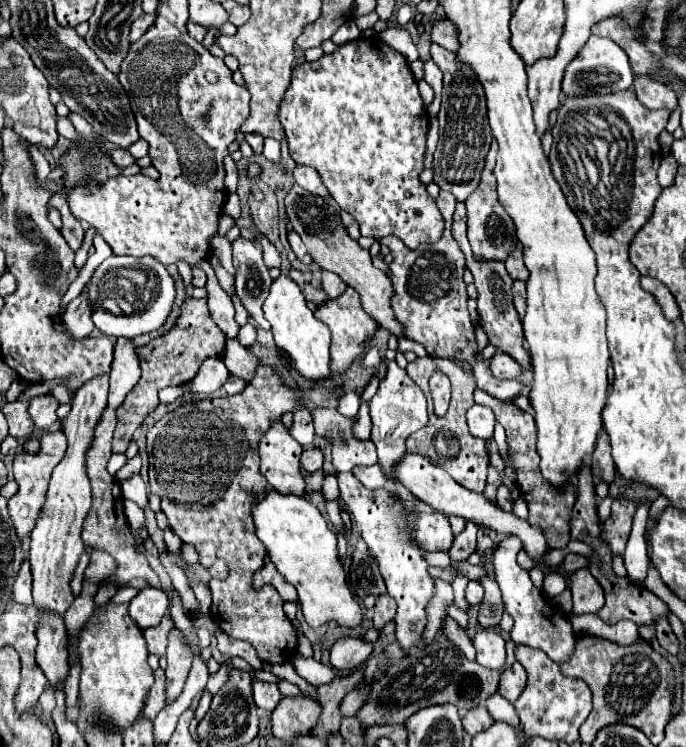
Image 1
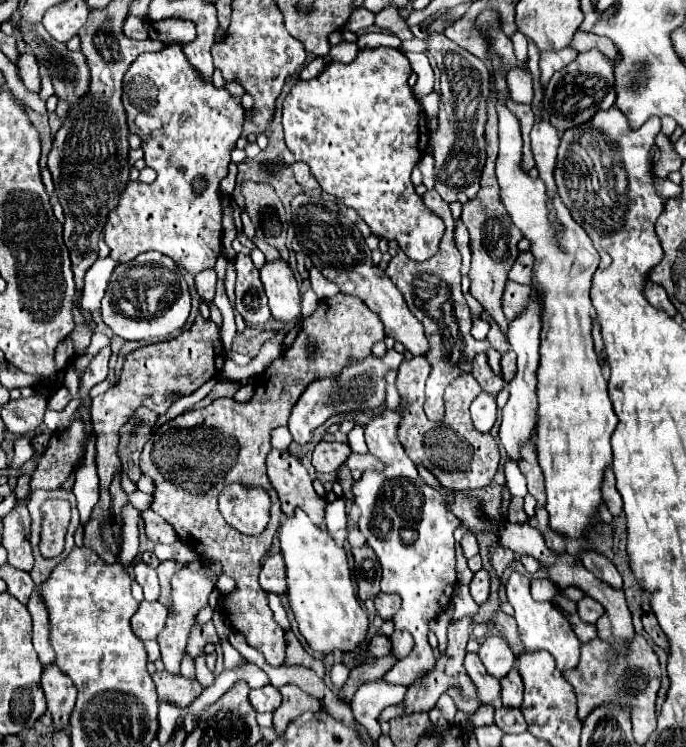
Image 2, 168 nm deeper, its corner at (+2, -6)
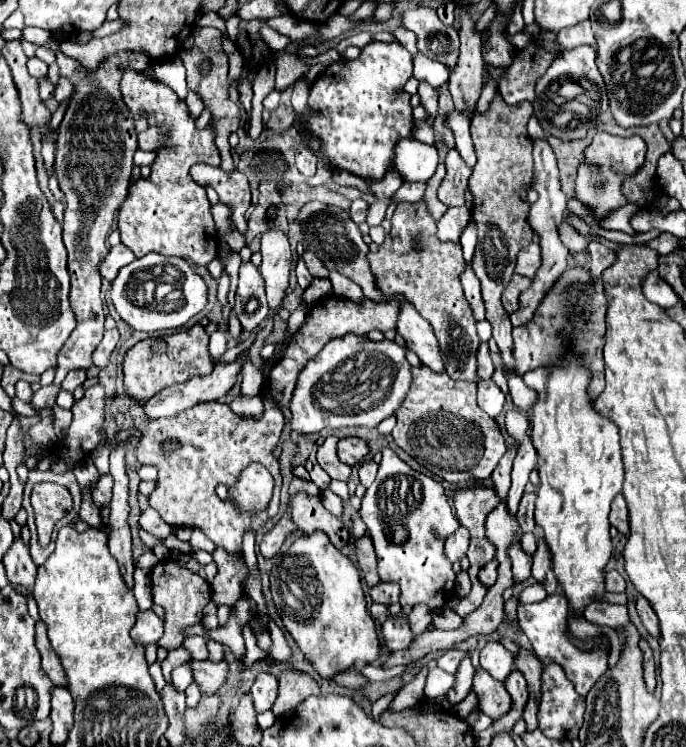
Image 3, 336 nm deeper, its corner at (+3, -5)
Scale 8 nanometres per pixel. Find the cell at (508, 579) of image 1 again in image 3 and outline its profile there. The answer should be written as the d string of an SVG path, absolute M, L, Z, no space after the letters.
M558 591L554 595L548 595L544 601L540 603L532 603L532 605L518 605L518 619L520 619L520 629L524 631L524 635L530 639L536 657L548 665L548 663L558 663L568 679L574 683L576 691L580 695L586 695L590 691L590 687L602 677L602 673L608 669L608 653L606 651L580 651L574 645L568 643L568 639L564 637L564 623L566 623L566 607L568 607L568 599Z

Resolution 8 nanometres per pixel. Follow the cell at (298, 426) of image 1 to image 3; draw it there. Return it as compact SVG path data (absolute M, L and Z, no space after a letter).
M342 335L340 339L332 339L326 347L308 361L308 365L300 371L292 399L290 399L290 413L292 413L292 431L296 433L320 433L320 431L334 431L342 427L376 427L386 417L394 415L412 383L410 363L406 359L406 349L396 345L390 339L382 339L378 343L370 341L368 337L358 335Z

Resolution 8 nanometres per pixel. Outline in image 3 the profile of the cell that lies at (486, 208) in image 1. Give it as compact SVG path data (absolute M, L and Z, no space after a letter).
M496 93L488 113L476 113L472 117L470 123L470 131L472 131L472 139L474 139L474 147L476 147L476 155L478 155L478 163L472 171L470 177L470 191L474 193L474 209L472 209L472 217L478 225L478 245L476 245L476 253L472 259L472 267L476 277L482 283L482 297L486 303L486 319L492 323L494 327L494 341L500 349L500 357L504 361L504 369L506 371L514 371L514 355L512 355L512 325L510 325L510 317L502 307L500 295L506 289L514 267L516 267L516 253L524 247L530 245L532 241L532 227L528 225L528 209L530 203L526 199L528 187L532 185L532 173L534 173L534 161L532 161L532 139L528 137L526 131L526 123L532 117L532 103L524 101L520 105L508 105L504 103L504 99L500 97L500 93Z

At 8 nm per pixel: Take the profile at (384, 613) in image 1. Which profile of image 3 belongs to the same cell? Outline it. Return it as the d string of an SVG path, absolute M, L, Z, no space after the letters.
M380 581L378 585L374 585L370 589L370 597L374 603L384 603L384 605L392 605L398 601L398 595L400 595L400 589L396 583L384 583Z

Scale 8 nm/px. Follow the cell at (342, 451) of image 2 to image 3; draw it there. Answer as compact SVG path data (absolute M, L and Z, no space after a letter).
M344 437L338 441L338 457L346 463L346 465L356 465L362 459L366 459L370 455L370 447L364 439L358 437Z

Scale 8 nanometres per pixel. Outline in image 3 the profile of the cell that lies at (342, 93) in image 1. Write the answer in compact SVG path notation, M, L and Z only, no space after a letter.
M372 41L362 49L358 59L338 61L326 67L326 71L310 87L310 99L308 99L310 109L320 111L320 115L308 117L306 127L320 139L324 155L328 157L328 161L332 161L332 167L348 171L366 181L384 177L384 173L394 161L396 141L400 137L412 135L414 117L410 107L410 95L404 91L404 85L410 77L412 77L412 57L398 41L392 43Z

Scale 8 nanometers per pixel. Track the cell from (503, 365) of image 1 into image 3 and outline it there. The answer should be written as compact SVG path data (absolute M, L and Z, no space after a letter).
M572 265L568 267L552 285L552 289L540 301L534 317L522 325L514 327L514 357L516 357L516 375L524 375L536 367L548 365L566 365L570 357L576 357L584 367L592 371L592 381L588 387L588 397L594 401L604 389L604 333L606 333L606 309L608 299L604 293L602 281L592 279L590 271Z

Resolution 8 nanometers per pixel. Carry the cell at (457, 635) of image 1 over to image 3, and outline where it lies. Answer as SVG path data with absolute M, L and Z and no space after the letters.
M476 669L476 681L472 689L480 697L480 711L488 717L498 719L510 711L512 699L504 683L496 681L490 673L484 673L484 669Z

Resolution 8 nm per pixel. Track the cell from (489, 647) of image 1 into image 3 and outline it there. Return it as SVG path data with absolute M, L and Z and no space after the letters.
M490 641L486 647L480 651L480 665L486 669L494 679L504 681L508 673L514 669L514 657L500 641Z

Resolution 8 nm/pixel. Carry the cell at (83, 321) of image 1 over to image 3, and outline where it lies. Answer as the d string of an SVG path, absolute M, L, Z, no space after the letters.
M116 245L116 247L112 247L110 249L110 253L108 253L108 257L104 259L104 263L100 265L100 275L104 277L104 279L114 279L116 275L118 275L118 271L124 267L124 265L128 265L128 263L132 263L136 257L134 257L134 253L126 247L126 245Z

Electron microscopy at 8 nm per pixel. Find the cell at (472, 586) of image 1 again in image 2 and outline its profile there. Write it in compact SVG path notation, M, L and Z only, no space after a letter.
M479 570L473 576L473 580L469 584L469 590L471 590L473 600L477 604L483 604L487 600L487 596L489 596L489 572L487 570Z

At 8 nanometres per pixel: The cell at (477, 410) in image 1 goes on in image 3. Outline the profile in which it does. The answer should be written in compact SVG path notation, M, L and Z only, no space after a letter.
M480 379L478 381L478 405L490 415L498 417L506 401L506 395L500 391L500 387L492 379Z

